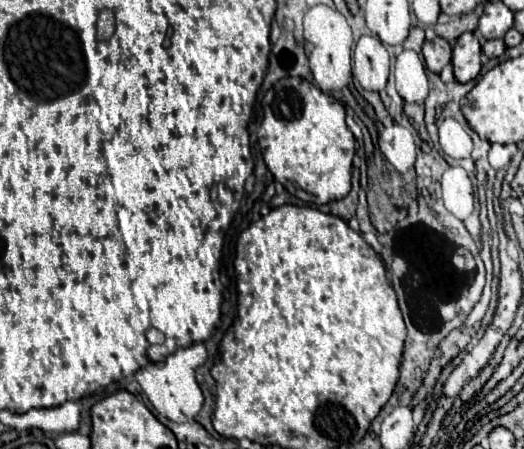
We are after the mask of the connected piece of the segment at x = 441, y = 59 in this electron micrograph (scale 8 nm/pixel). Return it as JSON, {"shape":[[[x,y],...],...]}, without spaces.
{"shape":[[[434,38],[432,42],[424,42],[422,54],[424,54],[424,60],[426,60],[428,70],[438,74],[446,64],[450,64],[452,48],[450,48],[450,42],[448,40]]]}

